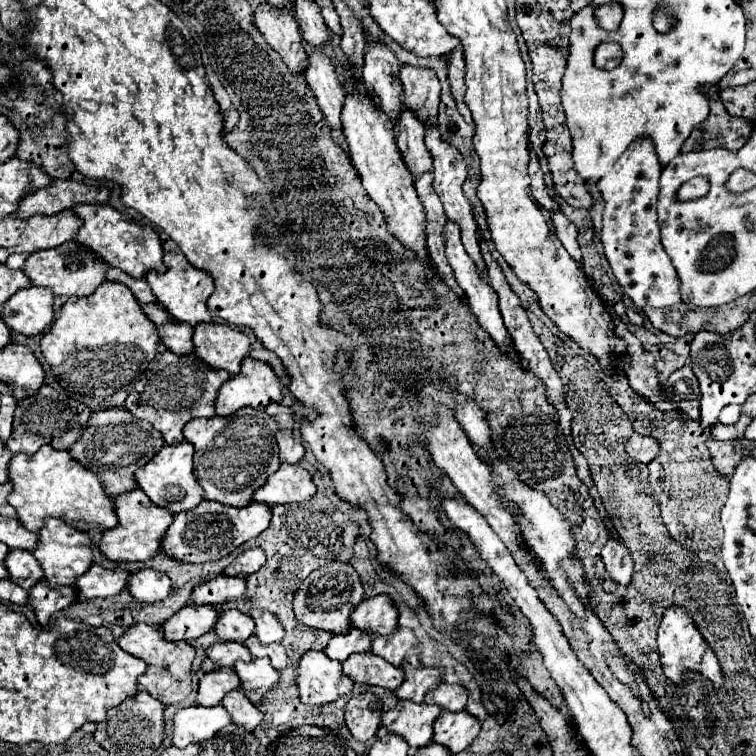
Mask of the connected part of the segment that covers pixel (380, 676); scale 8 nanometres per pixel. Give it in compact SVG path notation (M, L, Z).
M372 651L350 655L342 663L342 667L344 667L344 673L348 673L348 677L354 679L354 683L380 685L390 691L396 691L404 681L402 667L388 663L380 655L374 655Z

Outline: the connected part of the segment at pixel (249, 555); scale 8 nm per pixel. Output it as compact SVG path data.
M252 547L244 553L240 553L226 569L224 573L226 575L232 575L232 577L248 577L252 573L256 573L262 565L266 563L266 553L262 547Z

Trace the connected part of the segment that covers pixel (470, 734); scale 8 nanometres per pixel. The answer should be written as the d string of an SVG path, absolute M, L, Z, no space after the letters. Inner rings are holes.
M442 711L434 723L434 743L448 747L448 751L460 753L472 745L480 733L480 721L468 711Z

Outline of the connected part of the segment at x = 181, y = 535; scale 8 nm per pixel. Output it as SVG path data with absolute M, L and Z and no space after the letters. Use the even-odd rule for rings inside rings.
M202 501L194 511L190 513L180 513L174 515L174 523L168 527L166 535L164 535L164 551L170 557L176 557L180 561L186 563L206 563L206 561L216 561L222 559L224 555L232 553L238 545L242 545L248 539L254 539L256 535L260 535L272 519L272 507L266 503L258 503L252 501L248 507L228 507L228 505L220 505L216 501ZM188 523L192 523L192 533L188 537Z

